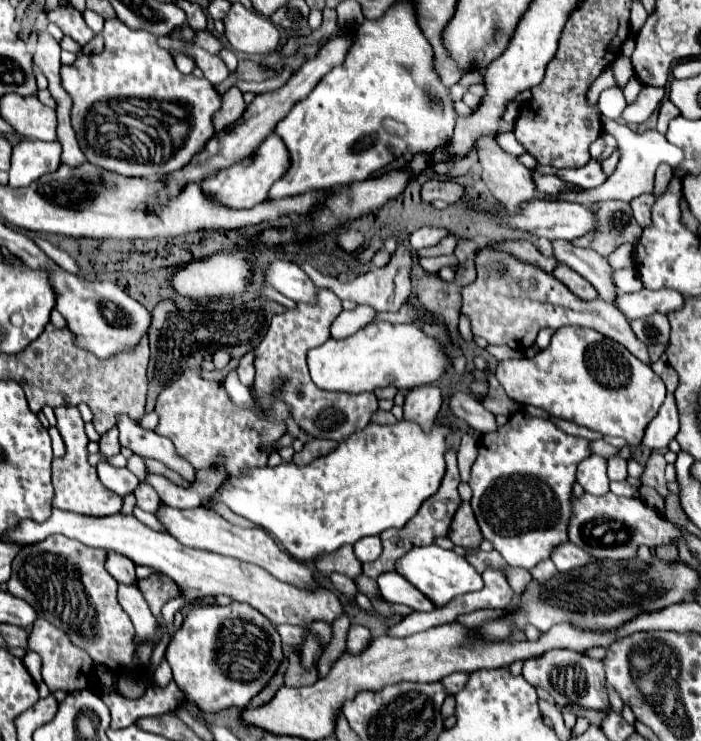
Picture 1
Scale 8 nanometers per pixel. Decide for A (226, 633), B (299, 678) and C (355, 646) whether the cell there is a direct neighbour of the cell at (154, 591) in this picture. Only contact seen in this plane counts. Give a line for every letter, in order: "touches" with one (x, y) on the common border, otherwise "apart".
A: apart
B: apart
C: apart

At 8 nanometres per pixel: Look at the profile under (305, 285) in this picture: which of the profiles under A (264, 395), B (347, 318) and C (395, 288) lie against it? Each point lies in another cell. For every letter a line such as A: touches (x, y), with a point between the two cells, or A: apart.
A: touches (311, 303)
B: apart
C: touches (307, 274)

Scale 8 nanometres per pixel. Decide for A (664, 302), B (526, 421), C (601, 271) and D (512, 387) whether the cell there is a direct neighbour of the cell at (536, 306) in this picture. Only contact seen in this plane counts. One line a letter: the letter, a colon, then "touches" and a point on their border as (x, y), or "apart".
A: touches (622, 311)
B: apart
C: touches (607, 300)
D: touches (608, 338)

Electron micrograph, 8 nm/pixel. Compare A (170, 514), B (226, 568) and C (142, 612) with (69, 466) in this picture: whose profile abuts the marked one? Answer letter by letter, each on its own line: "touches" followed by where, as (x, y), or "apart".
A: apart
B: touches (85, 514)
C: apart

